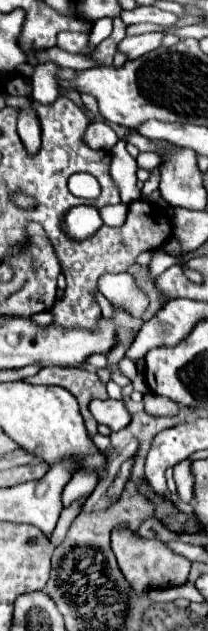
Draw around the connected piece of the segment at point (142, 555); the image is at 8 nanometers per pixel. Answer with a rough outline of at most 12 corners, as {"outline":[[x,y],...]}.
{"outline":[[126,528],[112,550],[136,592],[180,586],[190,560]]}

